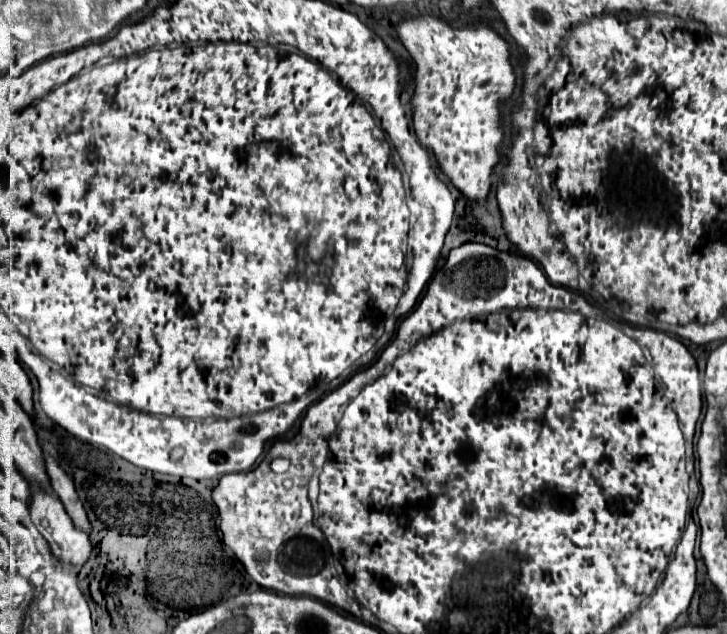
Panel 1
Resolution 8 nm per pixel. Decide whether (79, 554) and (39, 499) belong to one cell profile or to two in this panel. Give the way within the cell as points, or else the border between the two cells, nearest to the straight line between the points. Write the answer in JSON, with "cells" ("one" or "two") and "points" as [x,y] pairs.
{"cells":"one","points":[[51,507]]}

